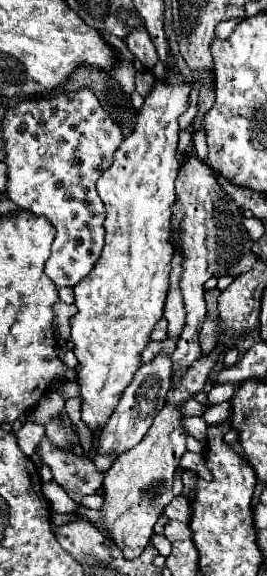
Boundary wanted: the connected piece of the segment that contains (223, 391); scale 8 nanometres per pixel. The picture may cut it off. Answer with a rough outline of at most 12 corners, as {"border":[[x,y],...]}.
{"border":[[243,383],[213,385],[209,403],[217,405],[231,401],[233,393]]}

